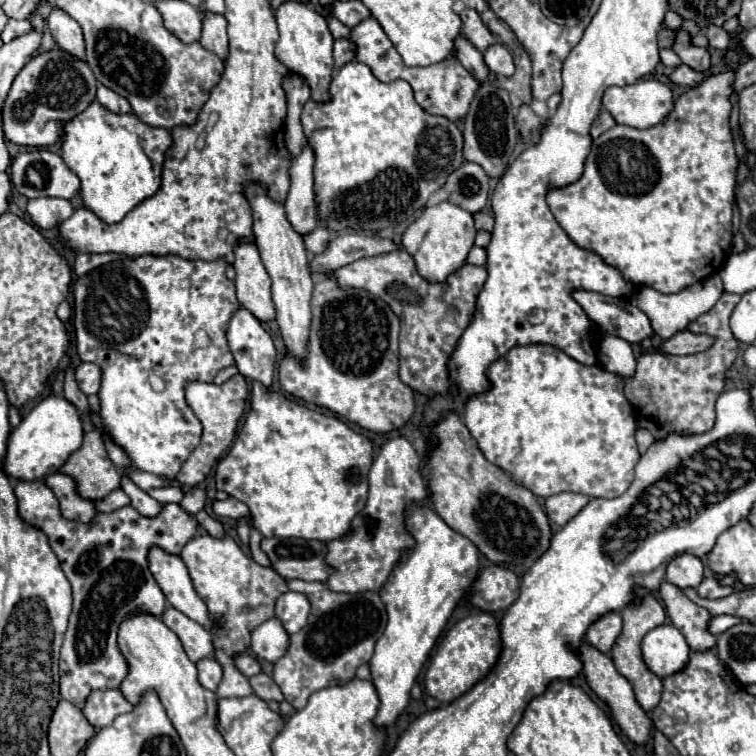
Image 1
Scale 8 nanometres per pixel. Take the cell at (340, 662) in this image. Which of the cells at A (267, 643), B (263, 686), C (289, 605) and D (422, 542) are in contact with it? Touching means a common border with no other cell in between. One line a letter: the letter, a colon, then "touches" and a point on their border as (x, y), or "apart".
A: touches (284, 653)
B: touches (277, 685)
C: touches (309, 608)
D: touches (383, 626)

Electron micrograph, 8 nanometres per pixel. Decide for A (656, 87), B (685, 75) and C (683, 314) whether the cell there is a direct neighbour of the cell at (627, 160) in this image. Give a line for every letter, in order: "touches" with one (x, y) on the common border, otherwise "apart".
A: touches (649, 126)
B: touches (699, 84)
C: touches (679, 290)

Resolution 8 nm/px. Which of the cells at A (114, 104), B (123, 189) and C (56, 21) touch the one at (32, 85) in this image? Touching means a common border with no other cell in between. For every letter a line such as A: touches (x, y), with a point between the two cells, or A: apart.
A: touches (96, 91)
B: touches (75, 116)
C: touches (70, 53)

